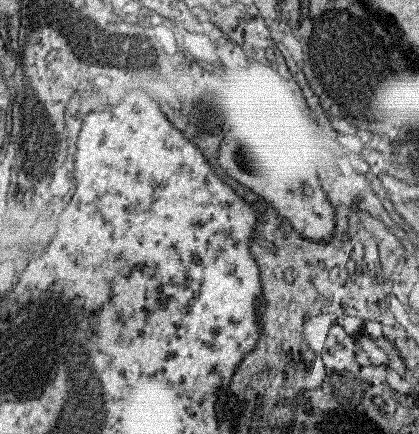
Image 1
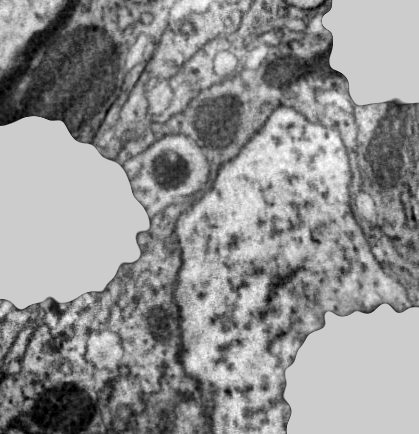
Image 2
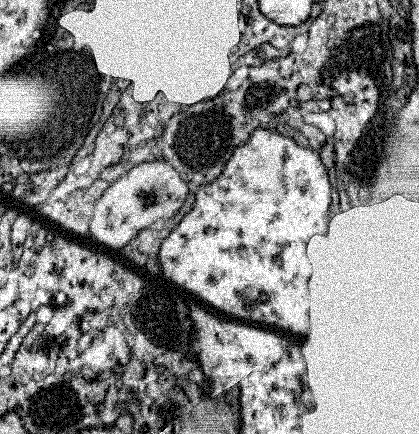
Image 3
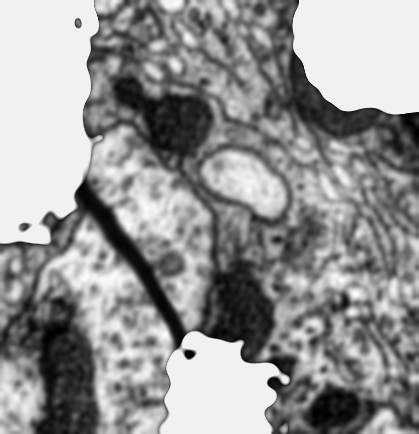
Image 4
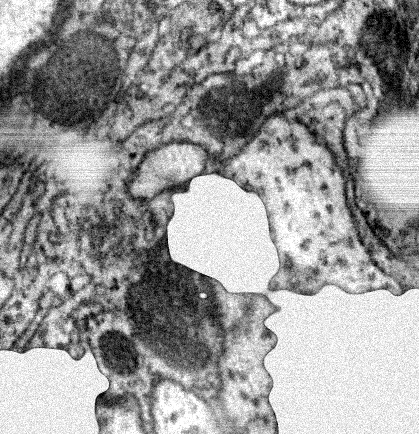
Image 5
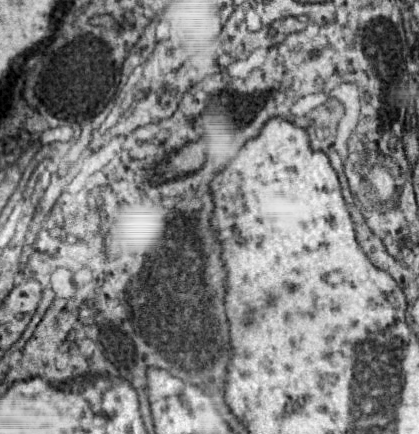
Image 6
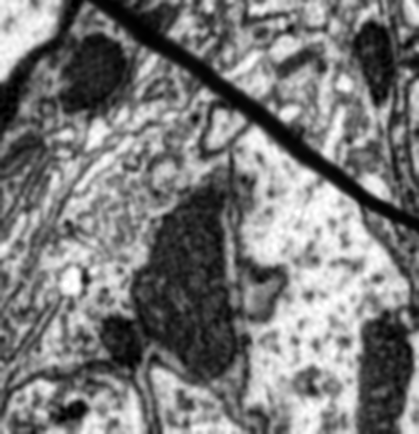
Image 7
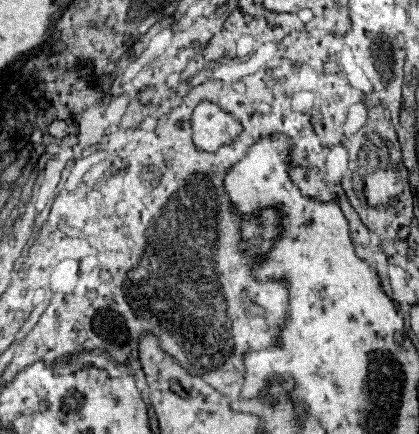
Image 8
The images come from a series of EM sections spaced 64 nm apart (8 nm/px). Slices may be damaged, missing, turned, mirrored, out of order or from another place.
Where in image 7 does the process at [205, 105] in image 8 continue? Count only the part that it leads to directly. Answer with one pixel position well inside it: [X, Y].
[224, 124]

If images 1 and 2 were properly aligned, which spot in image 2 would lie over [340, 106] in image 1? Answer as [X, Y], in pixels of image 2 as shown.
[85, 122]

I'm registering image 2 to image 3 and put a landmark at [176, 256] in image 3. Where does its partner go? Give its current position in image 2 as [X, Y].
[197, 229]

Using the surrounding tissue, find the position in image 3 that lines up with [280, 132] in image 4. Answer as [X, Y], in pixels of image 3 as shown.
[105, 151]

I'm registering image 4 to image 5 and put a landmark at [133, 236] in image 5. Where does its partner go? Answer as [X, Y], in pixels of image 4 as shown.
[275, 243]

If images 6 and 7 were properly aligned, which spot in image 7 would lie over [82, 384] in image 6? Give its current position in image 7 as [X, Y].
[88, 389]

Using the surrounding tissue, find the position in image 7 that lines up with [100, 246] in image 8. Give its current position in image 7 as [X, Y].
[109, 246]

